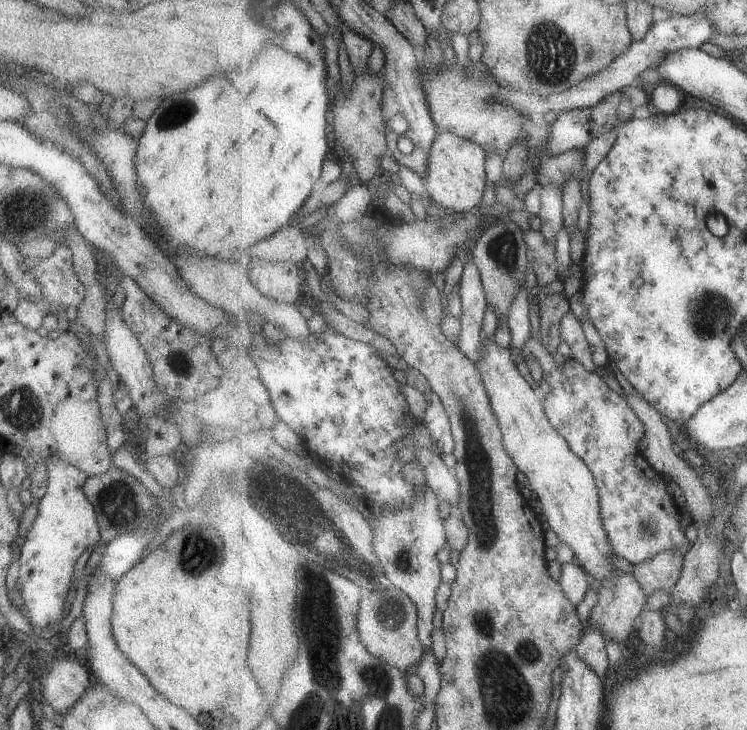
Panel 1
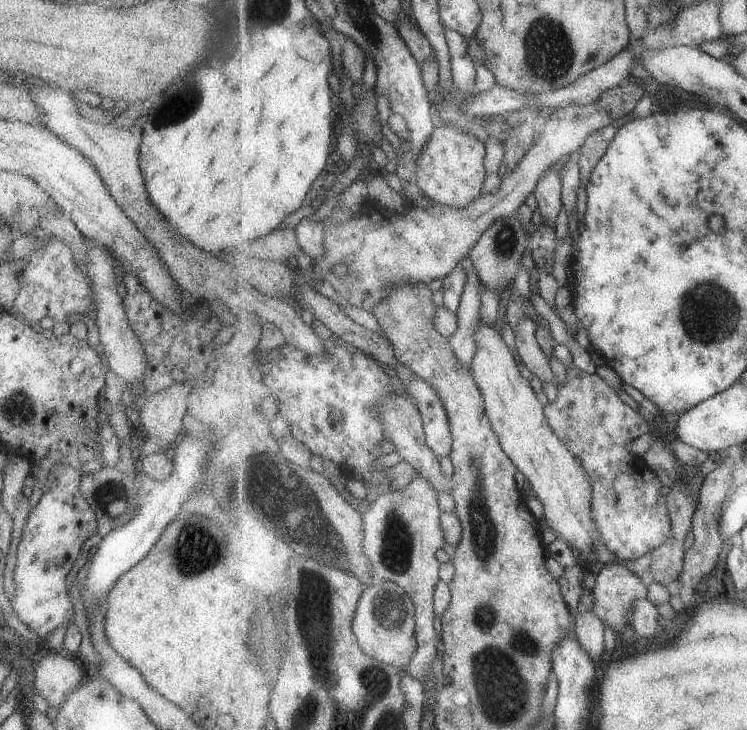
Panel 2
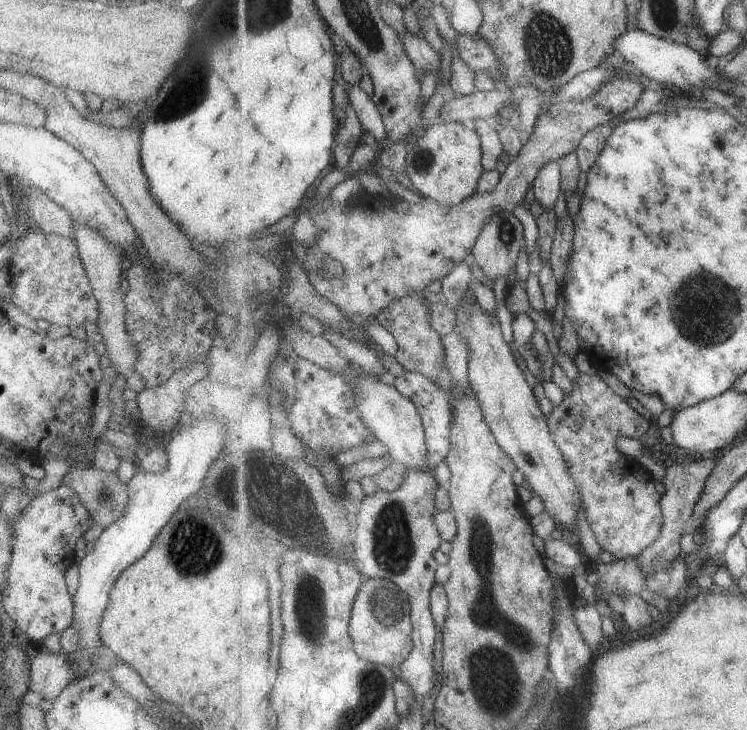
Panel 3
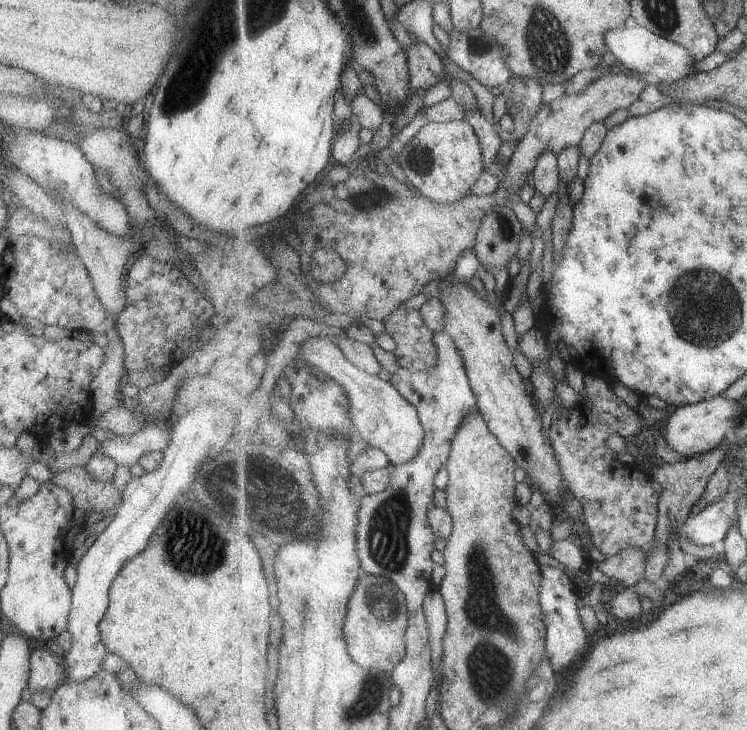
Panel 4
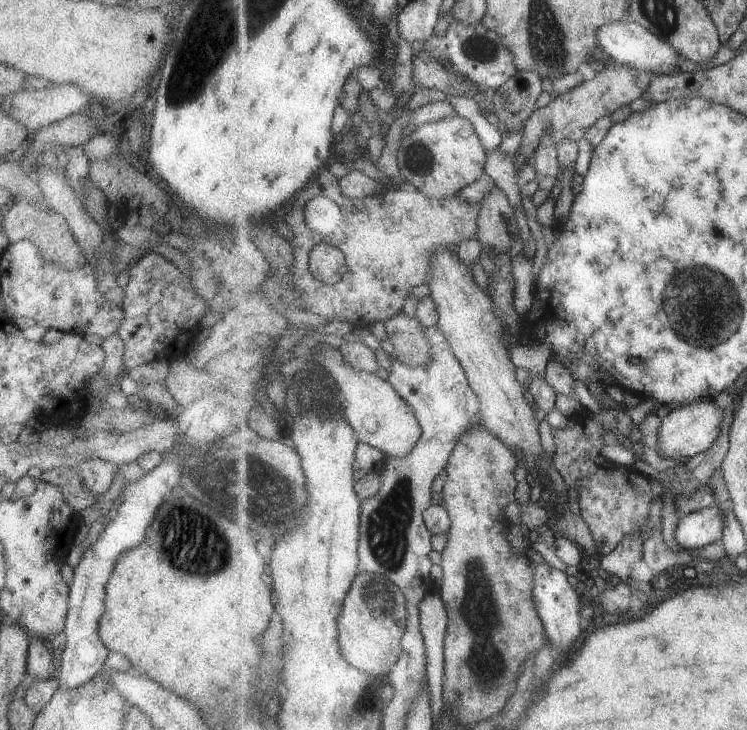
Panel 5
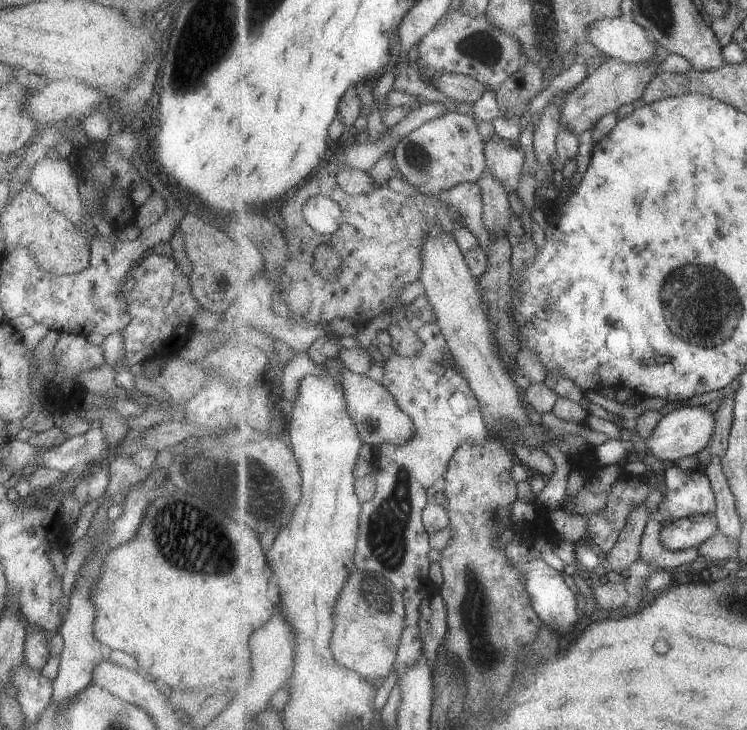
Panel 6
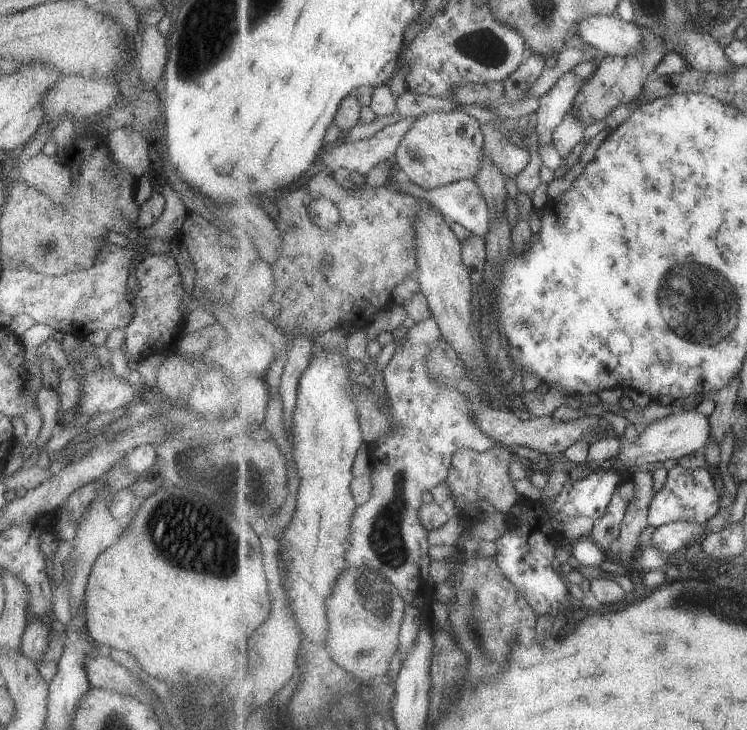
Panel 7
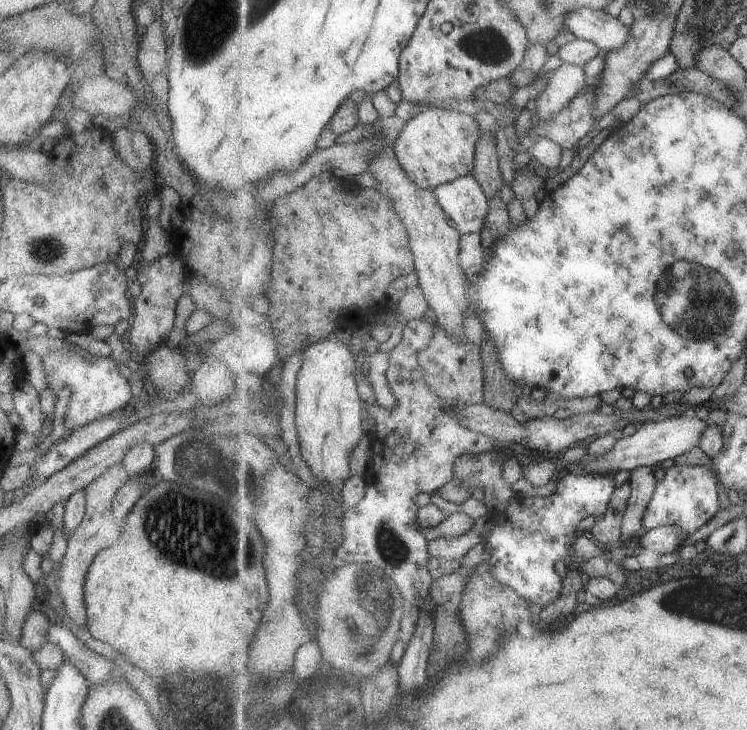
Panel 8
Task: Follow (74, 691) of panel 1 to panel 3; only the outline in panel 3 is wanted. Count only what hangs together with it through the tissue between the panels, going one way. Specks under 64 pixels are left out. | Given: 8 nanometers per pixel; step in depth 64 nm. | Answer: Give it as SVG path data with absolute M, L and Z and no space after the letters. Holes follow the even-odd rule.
M37 653L30 662L29 670L27 689L51 702L65 686L69 686L79 677L74 666L70 664L70 658L62 653Z

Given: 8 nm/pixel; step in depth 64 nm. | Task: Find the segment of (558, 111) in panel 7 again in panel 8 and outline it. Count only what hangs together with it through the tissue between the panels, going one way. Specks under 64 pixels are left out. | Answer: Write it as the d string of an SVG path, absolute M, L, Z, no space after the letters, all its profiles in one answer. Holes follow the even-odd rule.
M563 63L552 72L546 89L536 100L540 118L546 121L553 120L555 114L580 95L589 83L583 66Z

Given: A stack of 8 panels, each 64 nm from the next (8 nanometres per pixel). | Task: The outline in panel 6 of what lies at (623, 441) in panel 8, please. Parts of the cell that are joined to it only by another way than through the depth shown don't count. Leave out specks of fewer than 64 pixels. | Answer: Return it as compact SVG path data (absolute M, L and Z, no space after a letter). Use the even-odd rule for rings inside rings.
M687 406L663 416L661 421L649 432L645 438L647 456L653 456L665 463L673 463L686 456L698 455L709 446L709 441L715 432L715 412L705 406Z

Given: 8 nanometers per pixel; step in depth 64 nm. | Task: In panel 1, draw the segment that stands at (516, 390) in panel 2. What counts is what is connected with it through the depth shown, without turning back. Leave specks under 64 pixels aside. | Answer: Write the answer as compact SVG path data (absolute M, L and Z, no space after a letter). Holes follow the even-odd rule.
M489 338L485 342L485 358L477 363L477 368L481 370L493 412L499 420L505 448L542 502L551 537L566 542L575 551L576 561L592 577L601 583L609 578L615 580L617 568L609 562L615 552L603 524L601 494L591 468L557 432L545 412L544 401L539 400L533 386L517 370L510 347L503 348Z

